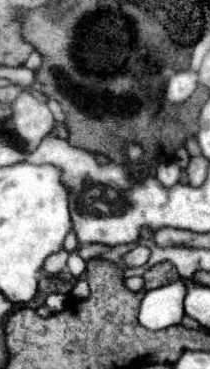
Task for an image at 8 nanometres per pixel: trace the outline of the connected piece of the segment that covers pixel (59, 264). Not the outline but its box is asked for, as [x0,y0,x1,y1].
[44,250,70,276]

